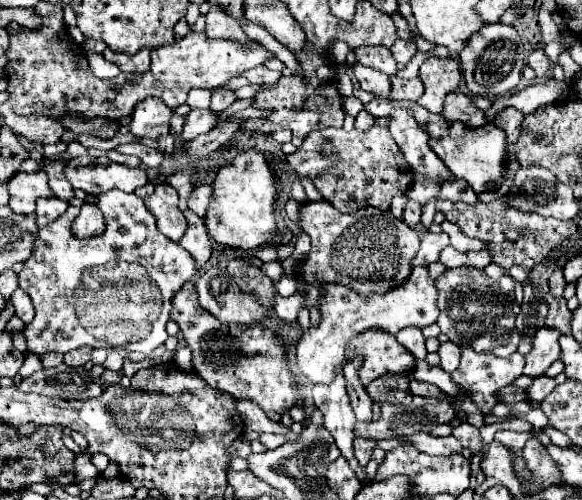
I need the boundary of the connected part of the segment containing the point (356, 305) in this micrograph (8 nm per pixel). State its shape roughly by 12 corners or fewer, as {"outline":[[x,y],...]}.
{"outline":[[428,267],[384,295],[324,285],[296,365],[330,383],[350,339],[438,319]]}

